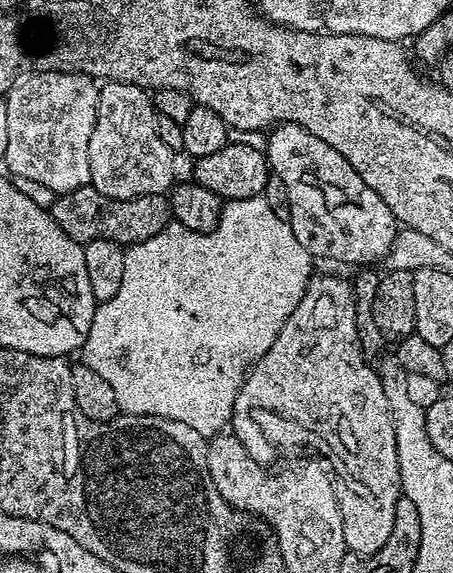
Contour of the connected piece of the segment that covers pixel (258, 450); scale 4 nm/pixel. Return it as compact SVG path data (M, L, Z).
M316 275L308 282L298 307L294 307L282 331L278 331L278 339L274 339L270 351L249 369L238 399L234 399L230 429L248 454L265 467L271 466L272 445L285 445L300 453L296 455L315 455L326 462L327 468L338 478L342 535L347 552L369 557L390 539L390 531L394 531L394 507L402 496L398 443L394 439L394 423L379 372L363 357L359 346L351 280Z

